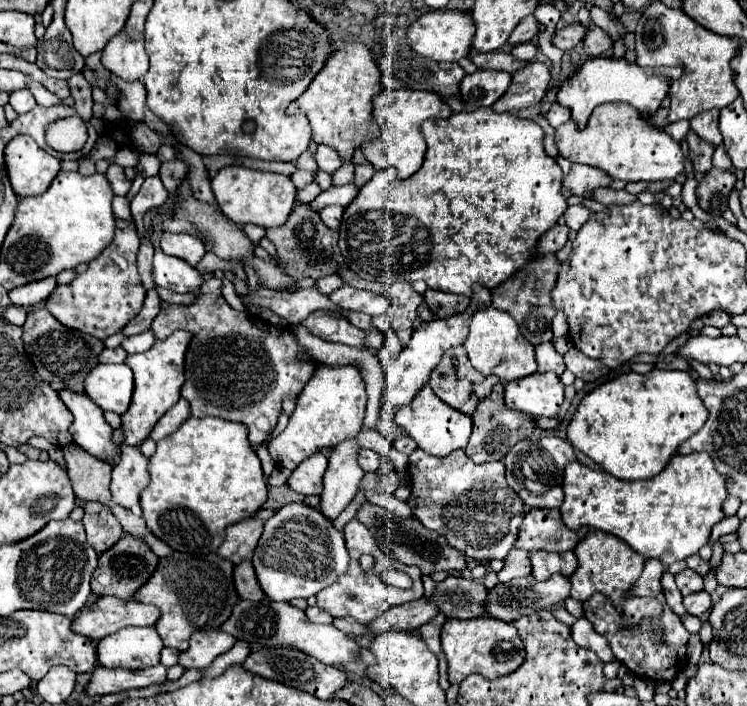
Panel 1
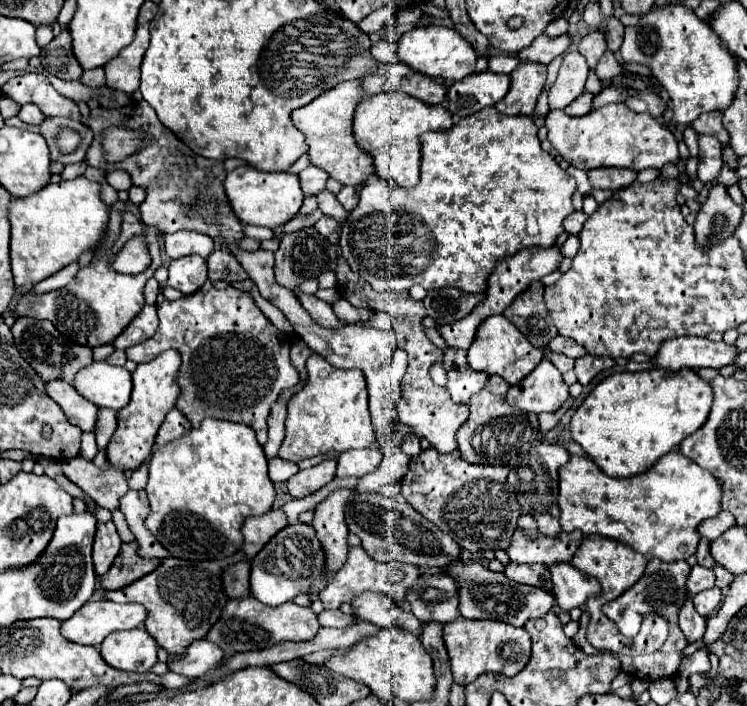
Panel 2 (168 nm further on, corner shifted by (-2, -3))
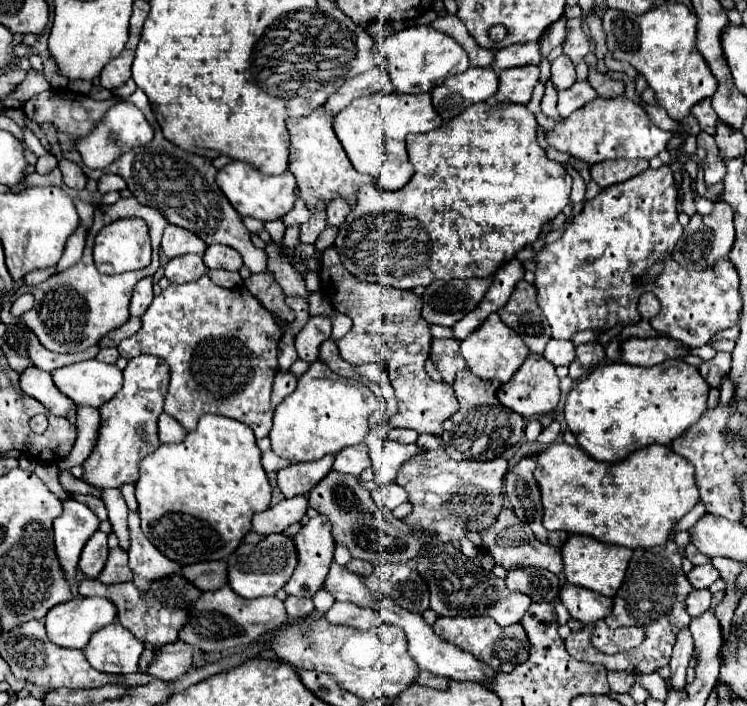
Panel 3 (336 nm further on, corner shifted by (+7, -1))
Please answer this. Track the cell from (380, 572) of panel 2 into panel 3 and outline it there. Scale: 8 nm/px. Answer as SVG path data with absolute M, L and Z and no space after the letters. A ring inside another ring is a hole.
M352 560L348 566L346 566L348 572L354 572L358 576L370 576L370 572L374 572L374 566L370 562L362 562L362 560Z

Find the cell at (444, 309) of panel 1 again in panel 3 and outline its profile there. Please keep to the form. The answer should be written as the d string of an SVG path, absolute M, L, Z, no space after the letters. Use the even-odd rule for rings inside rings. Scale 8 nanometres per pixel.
M474 278L474 280L438 280L430 284L424 294L422 316L430 324L452 326L462 316L472 312L490 288L492 278Z

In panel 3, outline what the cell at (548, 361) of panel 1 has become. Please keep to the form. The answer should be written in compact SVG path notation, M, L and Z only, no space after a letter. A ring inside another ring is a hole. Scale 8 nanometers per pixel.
M552 338L544 350L544 358L548 362L552 362L554 366L568 366L576 358L576 352L574 352L574 346L570 344L570 340Z

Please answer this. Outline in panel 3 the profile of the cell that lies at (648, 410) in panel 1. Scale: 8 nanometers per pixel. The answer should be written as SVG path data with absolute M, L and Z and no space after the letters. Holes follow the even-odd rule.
M666 360L666 364L654 368L612 362L596 368L570 390L564 404L564 418L568 430L588 456L614 464L652 444L670 446L674 438L686 432L706 412L706 398L706 380L698 368L682 360Z

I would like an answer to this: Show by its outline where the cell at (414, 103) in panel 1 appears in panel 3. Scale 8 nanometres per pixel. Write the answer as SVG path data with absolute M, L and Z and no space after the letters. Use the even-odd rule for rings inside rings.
M430 92L364 96L354 100L334 118L334 132L342 142L352 166L362 174L370 174L384 190L400 190L414 176L414 168L406 154L406 134L430 132L440 126L442 118L434 112Z

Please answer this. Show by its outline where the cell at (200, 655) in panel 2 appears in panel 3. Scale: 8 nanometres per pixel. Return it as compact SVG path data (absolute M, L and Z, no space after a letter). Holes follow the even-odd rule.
M186 642L166 644L156 650L154 660L148 668L148 674L158 676L160 680L174 680L192 668L194 646Z

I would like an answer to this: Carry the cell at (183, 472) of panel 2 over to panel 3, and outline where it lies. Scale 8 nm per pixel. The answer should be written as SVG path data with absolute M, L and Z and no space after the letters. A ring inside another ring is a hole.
M202 414L196 430L188 432L182 442L158 446L138 468L140 478L136 482L136 498L146 538L164 556L182 566L226 558L250 532L252 514L270 506L272 488L260 464L260 456L262 452L256 446L256 438L246 424L218 414Z

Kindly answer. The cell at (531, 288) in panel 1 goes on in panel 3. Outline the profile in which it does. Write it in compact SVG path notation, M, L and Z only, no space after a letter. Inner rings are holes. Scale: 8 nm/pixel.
M520 280L510 296L508 304L498 310L498 316L508 324L532 352L544 352L550 336L550 324L542 316L542 310L536 304L536 288L526 280Z

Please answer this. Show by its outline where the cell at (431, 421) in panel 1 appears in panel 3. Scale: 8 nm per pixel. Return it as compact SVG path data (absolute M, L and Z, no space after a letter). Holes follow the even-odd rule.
M328 248L322 252L322 262L320 262L318 274L320 274L320 292L326 294L326 288L330 288L328 298L332 302L332 306L338 312L350 316L354 322L352 330L342 340L336 342L340 356L350 364L370 362L370 350L374 346L378 356L382 356L380 362L386 364L388 378L390 378L392 388L398 398L398 412L390 420L390 426L392 428L410 428L410 430L416 430L418 434L426 432L426 434L440 438L442 424L450 416L454 416L454 412L458 412L458 400L454 396L452 386L446 386L444 382L434 382L424 372L424 360L430 354L432 336L428 330L430 324L426 320L422 320L422 314L420 314L422 298L412 294L410 290L396 290L390 286L358 280L344 268L344 264L340 262L338 252L334 248ZM378 312L384 314L384 320L376 326L374 316L378 316Z

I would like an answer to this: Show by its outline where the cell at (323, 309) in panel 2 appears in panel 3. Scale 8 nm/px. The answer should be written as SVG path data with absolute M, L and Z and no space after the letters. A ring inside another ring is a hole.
M270 242L266 246L266 252L268 252L268 272L274 274L274 278L278 280L284 296L294 296L294 298L304 298L308 300L310 298L310 292L306 290L306 284L304 284L304 276L300 272L296 272L284 256L280 256L278 248L274 242Z

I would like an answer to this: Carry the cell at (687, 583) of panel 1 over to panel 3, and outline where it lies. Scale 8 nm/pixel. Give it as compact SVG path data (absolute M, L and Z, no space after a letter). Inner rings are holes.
M708 562L704 566L694 566L690 572L688 572L688 580L692 584L692 588L708 588L712 582L716 582L720 576L718 576L718 570Z

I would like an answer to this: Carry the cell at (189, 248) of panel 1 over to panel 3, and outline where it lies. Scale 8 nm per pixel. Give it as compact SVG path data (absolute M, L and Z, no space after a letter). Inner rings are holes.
M168 224L162 234L162 250L168 258L176 258L182 254L198 254L202 256L206 250L206 244L192 232L180 226Z

